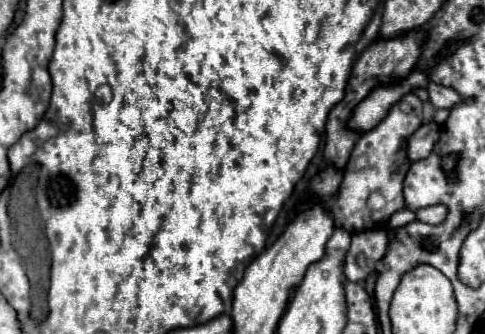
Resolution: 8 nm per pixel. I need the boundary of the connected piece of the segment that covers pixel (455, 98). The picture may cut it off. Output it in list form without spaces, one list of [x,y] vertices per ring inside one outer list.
[[[430,82],[428,92],[430,92],[430,102],[434,108],[452,110],[454,106],[458,106],[462,102],[462,96],[458,92],[454,92],[454,88],[448,88],[448,86],[438,86],[438,84]]]

